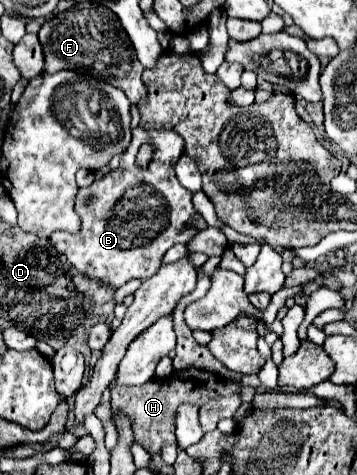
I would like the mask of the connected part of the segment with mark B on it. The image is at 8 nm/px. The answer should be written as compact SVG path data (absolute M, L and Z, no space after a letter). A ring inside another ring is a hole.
M136 130L136 134L132 134L132 142L128 144L128 148L122 152L122 160L120 166L116 170L110 170L102 180L94 180L94 184L90 184L88 188L80 188L76 194L76 214L80 216L80 232L70 234L70 232L52 232L50 234L50 244L54 250L58 250L60 254L64 254L68 258L68 262L86 278L96 280L100 286L106 288L120 288L130 280L148 280L152 278L158 268L160 268L160 258L166 254L166 250L170 250L176 242L184 242L188 244L200 230L196 226L190 224L190 220L196 216L196 208L192 204L192 192L188 192L184 186L180 186L180 182L176 180L174 174L174 166L176 160L182 156L182 140L180 136L176 136L176 132L168 132L168 130L160 130L160 132L142 132ZM142 142L150 142L154 146L154 156L150 162L150 168L144 172L140 170L134 160L136 160L136 152L140 148ZM136 188L136 198L134 202L120 202L122 196ZM92 196L92 202L86 204L86 200Z

